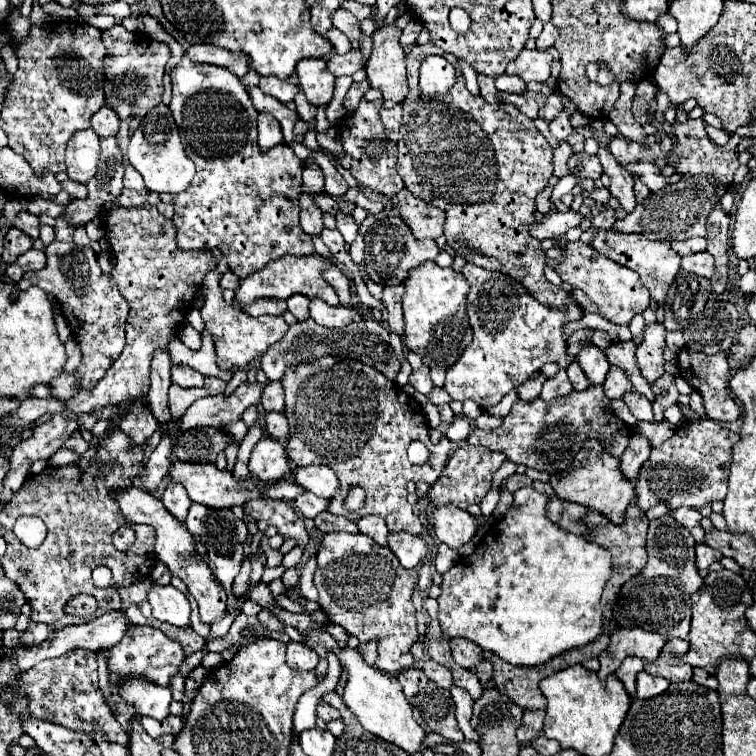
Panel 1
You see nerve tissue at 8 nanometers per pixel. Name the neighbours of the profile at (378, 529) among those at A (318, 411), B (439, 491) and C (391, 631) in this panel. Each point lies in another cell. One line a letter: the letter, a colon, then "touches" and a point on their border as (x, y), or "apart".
A: touches (377, 515)
B: apart
C: touches (373, 539)

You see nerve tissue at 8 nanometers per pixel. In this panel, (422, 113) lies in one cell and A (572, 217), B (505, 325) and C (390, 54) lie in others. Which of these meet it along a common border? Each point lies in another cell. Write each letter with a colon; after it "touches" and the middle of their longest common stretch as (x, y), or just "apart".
A: touches (532, 235)
B: touches (521, 285)
C: touches (407, 90)

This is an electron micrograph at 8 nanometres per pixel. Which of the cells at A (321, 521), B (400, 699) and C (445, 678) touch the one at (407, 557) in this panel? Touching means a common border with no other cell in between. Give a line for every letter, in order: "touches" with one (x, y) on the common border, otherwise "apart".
A: apart
B: apart
C: apart

